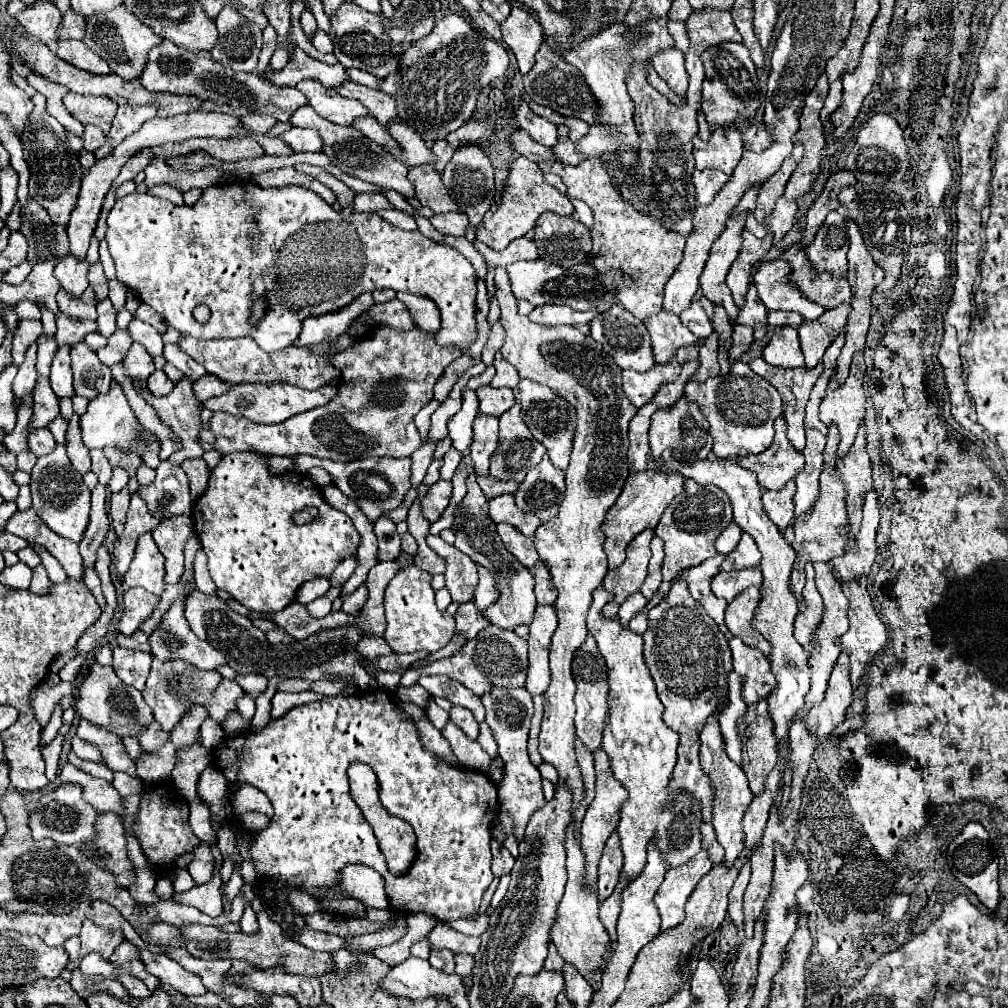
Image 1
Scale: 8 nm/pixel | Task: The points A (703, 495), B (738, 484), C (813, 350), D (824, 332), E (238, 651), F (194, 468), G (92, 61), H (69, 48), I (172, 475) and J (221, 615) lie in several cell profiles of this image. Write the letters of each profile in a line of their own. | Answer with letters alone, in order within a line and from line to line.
A
B
C D
E J
F
G H
I

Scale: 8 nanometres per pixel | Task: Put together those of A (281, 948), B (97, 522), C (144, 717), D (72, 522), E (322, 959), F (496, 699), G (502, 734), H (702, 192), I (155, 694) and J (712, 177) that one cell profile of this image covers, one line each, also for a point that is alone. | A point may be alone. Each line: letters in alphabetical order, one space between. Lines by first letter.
A E
B
C
D
F G
H J
I

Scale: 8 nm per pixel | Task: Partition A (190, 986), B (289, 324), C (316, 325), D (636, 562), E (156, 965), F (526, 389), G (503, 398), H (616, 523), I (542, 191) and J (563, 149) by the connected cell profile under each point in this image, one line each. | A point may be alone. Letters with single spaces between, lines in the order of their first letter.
A E
B
C
D
F
G
H
I
J

